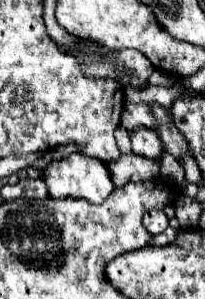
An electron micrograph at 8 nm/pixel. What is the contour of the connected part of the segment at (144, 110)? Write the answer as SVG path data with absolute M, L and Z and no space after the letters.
M145 102L125 104L123 114L121 114L121 126L127 130L133 130L137 126L151 126L151 130L157 132L157 128L153 126L153 116L151 116L149 104L145 104Z

